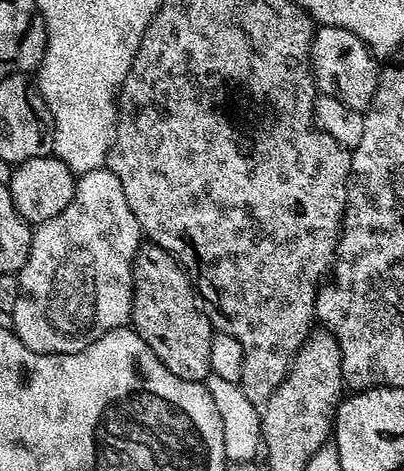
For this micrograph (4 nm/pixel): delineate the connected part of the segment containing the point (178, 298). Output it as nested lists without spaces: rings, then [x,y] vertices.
[[[158,250],[154,254],[154,262],[158,262],[158,274],[164,274],[164,308],[160,310],[156,302],[150,300],[152,306],[138,308],[138,314],[131,314],[130,324],[140,337],[150,346],[150,350],[170,370],[170,374],[178,374],[178,378],[187,380],[207,381],[210,376],[210,342],[213,327],[208,321],[208,313],[202,307],[196,295],[188,273],[181,268],[180,263],[166,253],[158,260]]]

